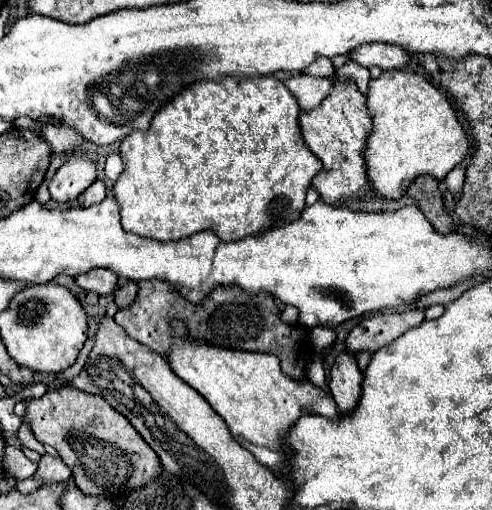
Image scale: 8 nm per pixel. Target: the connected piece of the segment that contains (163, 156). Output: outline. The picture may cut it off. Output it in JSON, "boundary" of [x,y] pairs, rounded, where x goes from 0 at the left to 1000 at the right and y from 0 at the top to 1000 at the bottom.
{"boundary":[[[451,149],[447,157],[390,161],[366,184],[358,184],[346,196],[346,204],[337,204],[333,212],[325,212],[317,220],[317,227],[309,231],[301,255],[293,255],[293,259],[272,255],[244,282],[244,306],[252,314],[252,337],[248,337],[244,353],[232,361],[232,384],[240,392],[240,400],[244,400],[248,443],[260,455],[272,455],[272,459],[285,459],[285,463],[297,463],[297,467],[317,467],[325,475],[378,467],[386,459],[431,447],[451,471],[467,475],[467,471],[488,471],[488,467],[520,459],[528,451],[565,447],[565,443],[573,443],[581,435],[602,431],[610,424],[610,416],[618,412],[618,388],[622,388],[622,373],[626,373],[634,349],[654,333],[650,314],[626,294],[626,286],[622,286],[622,278],[614,271],[614,255],[610,255],[610,243],[606,243],[610,220],[614,216],[610,216],[602,192],[585,180],[577,161],[561,157],[557,149],[508,149],[508,153]]]}

